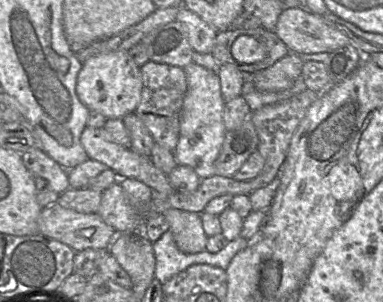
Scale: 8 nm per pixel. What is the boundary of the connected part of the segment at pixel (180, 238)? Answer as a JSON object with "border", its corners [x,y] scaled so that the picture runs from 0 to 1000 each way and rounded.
{"border":[[[444,689],[426,702],[426,715],[473,834],[509,841],[538,828],[543,781],[530,758],[522,709]]]}

